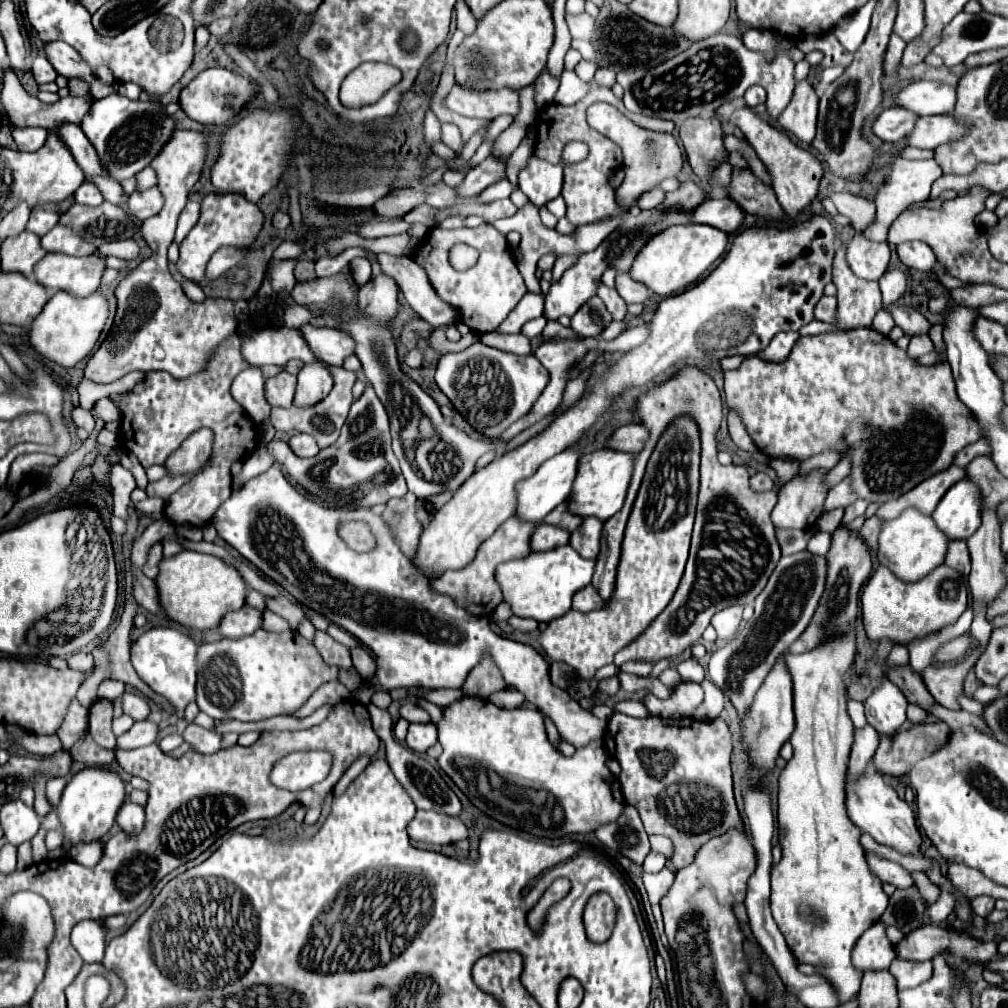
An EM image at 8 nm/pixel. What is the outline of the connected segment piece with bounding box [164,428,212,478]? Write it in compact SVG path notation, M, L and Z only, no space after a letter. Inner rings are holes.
M202 428L194 432L186 444L182 444L176 452L172 452L164 464L168 476L184 476L198 472L204 462L210 458L212 452L212 432L208 428Z

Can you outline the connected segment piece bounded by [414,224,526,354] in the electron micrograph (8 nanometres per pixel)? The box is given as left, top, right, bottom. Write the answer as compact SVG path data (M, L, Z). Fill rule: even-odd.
M482 224L480 228L458 228L458 230L432 228L428 232L428 236L422 242L422 248L418 248L418 252L414 252L414 262L426 270L434 292L446 304L456 308L456 312L460 314L458 320L454 320L454 324L446 324L446 326L432 330L432 334L428 338L428 346L432 350L436 350L438 354L457 353L479 340L476 332L486 334L486 332L496 330L506 320L506 316L516 308L520 298L526 294L526 286L516 268L516 262L510 252L510 246L506 242L506 236L500 234L498 230L494 230L490 224ZM458 242L476 246L480 250L480 262L466 272L456 272L448 262L448 250ZM458 324L466 324L470 330L474 331L462 336L458 342L448 341L445 335L446 328L458 326Z

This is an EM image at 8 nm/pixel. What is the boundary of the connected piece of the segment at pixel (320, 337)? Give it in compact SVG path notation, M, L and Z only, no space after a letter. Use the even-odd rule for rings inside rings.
M304 326L300 332L302 338L308 342L310 350L314 352L314 356L332 366L342 366L344 358L354 354L356 350L354 338L346 336L346 332L342 330Z

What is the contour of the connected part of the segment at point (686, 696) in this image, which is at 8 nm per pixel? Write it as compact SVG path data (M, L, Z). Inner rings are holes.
M680 682L670 698L660 700L654 694L646 694L642 698L642 704L646 706L650 716L660 716L660 718L684 718L692 716L696 708L702 704L704 692L702 686L696 682Z

